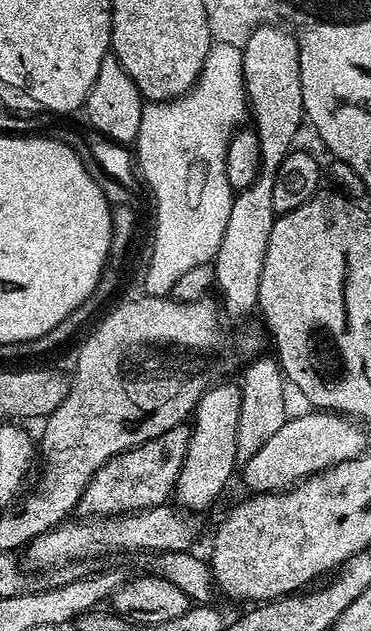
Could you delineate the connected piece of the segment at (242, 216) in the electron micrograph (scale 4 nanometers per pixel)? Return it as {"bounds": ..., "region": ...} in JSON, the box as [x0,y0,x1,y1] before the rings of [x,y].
{"bounds":[212,24,304,318],"region":[[[263,24],[253,31],[241,51],[246,100],[252,121],[254,117],[252,128],[258,135],[260,147],[260,171],[252,187],[235,192],[232,215],[228,215],[224,239],[220,241],[212,262],[214,284],[217,292],[222,292],[220,305],[227,318],[255,312],[260,275],[264,271],[264,255],[268,251],[268,235],[272,235],[276,216],[272,207],[272,183],[276,183],[280,163],[284,163],[292,151],[298,128],[304,125],[297,36],[289,28]]]}

